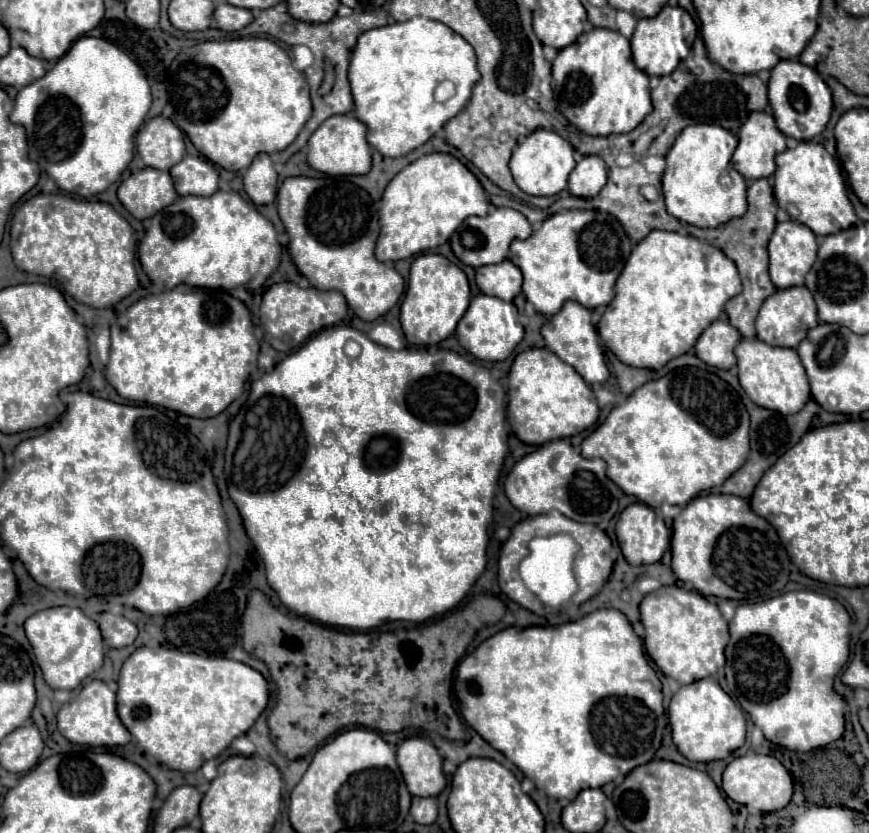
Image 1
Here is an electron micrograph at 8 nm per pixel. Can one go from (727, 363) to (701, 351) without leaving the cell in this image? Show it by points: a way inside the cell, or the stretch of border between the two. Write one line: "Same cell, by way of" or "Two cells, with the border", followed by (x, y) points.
Same cell, by way of (713, 359)

